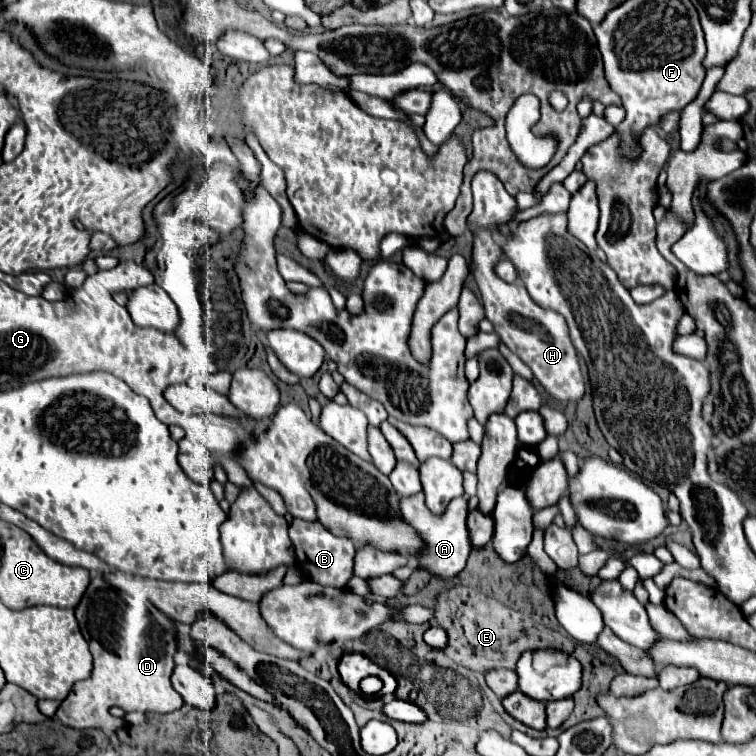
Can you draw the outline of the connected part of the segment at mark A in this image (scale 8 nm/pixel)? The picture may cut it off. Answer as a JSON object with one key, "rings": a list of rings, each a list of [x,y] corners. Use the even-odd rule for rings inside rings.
{"rings":[[[422,492],[400,500],[402,522],[406,522],[414,530],[418,530],[418,536],[424,542],[424,546],[410,556],[416,560],[418,568],[426,570],[434,578],[454,578],[466,566],[468,554],[472,550],[470,538],[468,538],[468,528],[466,528],[466,516],[468,516],[468,506],[466,504],[468,504],[468,500],[464,496],[460,496],[460,498],[454,498],[442,514],[432,514],[426,508],[426,500],[424,500]]]}

